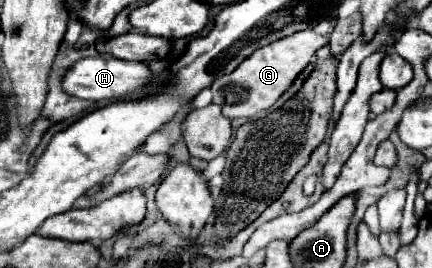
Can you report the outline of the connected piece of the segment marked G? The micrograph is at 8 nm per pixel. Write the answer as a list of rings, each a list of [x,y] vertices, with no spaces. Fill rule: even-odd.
[[[302,30],[298,34],[280,38],[278,42],[256,50],[250,58],[246,58],[234,72],[216,78],[212,84],[214,104],[222,108],[222,114],[226,118],[252,118],[260,110],[270,108],[282,92],[294,82],[294,78],[308,66],[314,52],[328,44],[328,38],[322,38],[314,34],[312,30]]]

